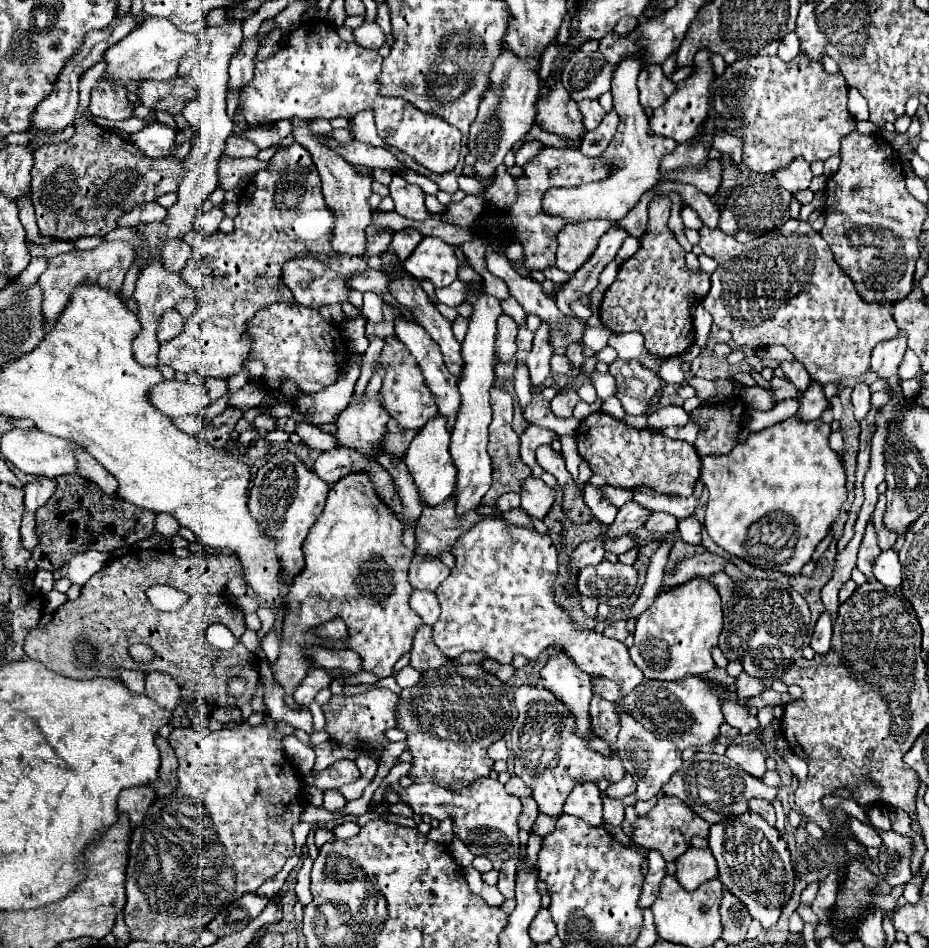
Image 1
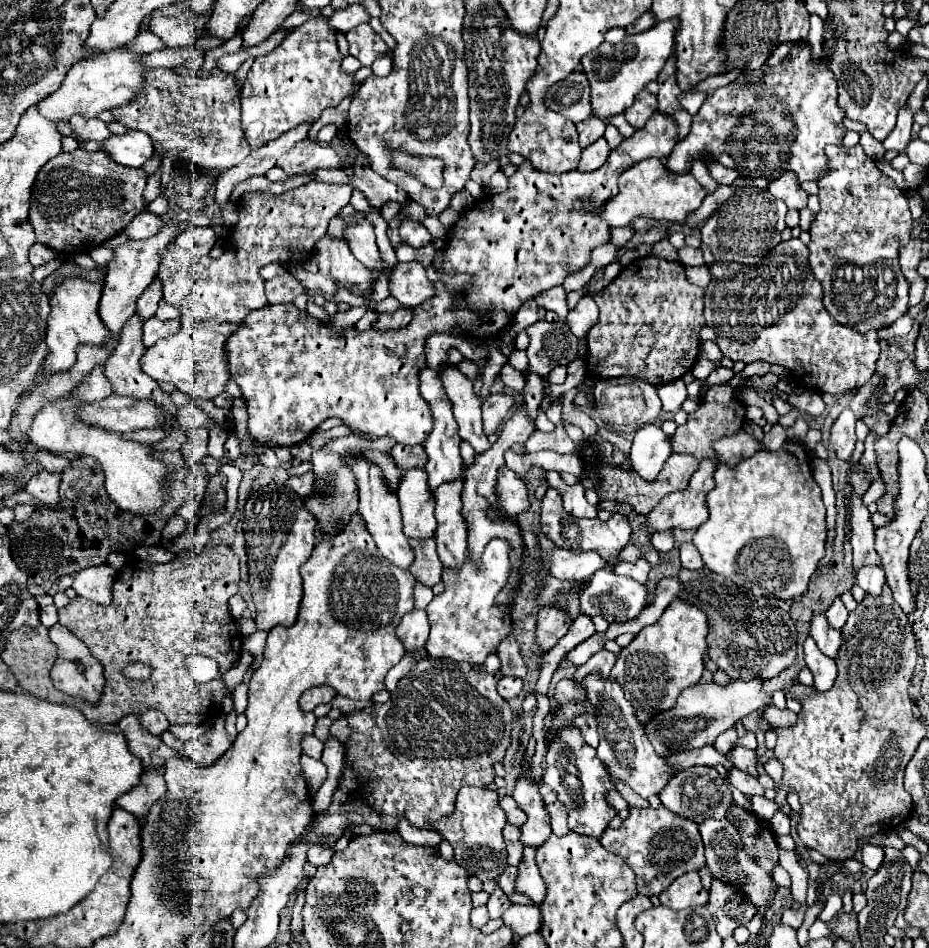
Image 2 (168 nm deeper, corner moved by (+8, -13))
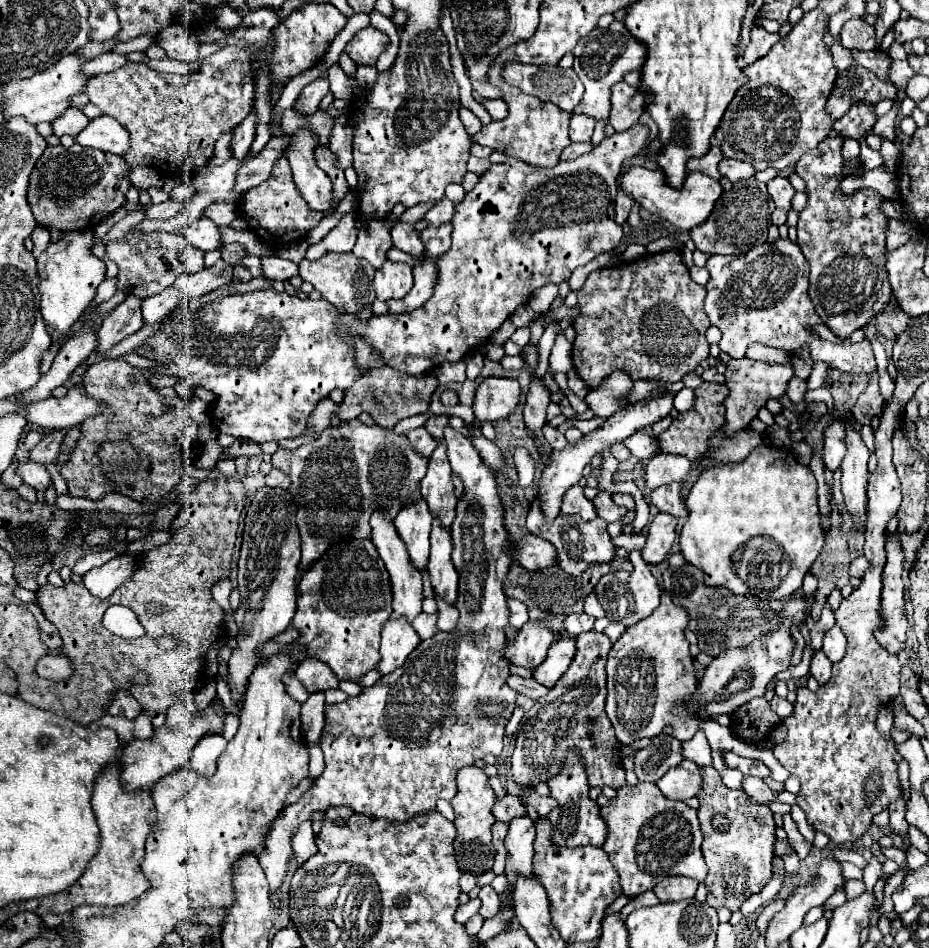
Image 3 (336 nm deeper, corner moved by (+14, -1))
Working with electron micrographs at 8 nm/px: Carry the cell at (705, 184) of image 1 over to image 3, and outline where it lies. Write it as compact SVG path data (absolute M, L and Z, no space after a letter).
M638 165L630 167L626 173L622 173L618 177L618 185L626 195L630 195L648 213L670 221L680 231L690 231L692 227L704 223L704 219L708 219L708 213L714 209L714 203L722 193L720 183L704 173L696 173L696 171L688 173L684 179L684 185L680 189L674 189L666 183L666 175L660 169L650 171L646 167L638 167Z

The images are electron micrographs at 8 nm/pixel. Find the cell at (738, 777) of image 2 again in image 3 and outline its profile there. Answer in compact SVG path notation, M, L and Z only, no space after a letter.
M752 775L744 777L742 789L744 789L754 801L758 801L758 803L768 803L768 801L774 801L774 799L776 799L774 793L770 791L770 787L768 787L760 777L752 777Z

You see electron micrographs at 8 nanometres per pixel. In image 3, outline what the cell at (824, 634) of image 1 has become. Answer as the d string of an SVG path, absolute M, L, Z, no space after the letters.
M816 651L812 655L812 661L810 661L810 675L820 683L824 685L828 679L830 679L830 673L832 673L832 661L824 655L824 651Z

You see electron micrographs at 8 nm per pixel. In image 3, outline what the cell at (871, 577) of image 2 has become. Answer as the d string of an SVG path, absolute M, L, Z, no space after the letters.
M860 555L860 557L856 557L856 559L852 561L852 565L850 565L850 575L856 577L856 579L862 579L864 573L868 571L868 567L870 567L870 561L868 561L864 555Z

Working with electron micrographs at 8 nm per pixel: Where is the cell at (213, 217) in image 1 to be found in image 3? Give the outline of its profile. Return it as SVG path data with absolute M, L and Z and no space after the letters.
M200 217L196 223L188 225L182 235L198 249L202 251L212 251L216 247L220 247L220 233L218 227L212 219L208 217Z

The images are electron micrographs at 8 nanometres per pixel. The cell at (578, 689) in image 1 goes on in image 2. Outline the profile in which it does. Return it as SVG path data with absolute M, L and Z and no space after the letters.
M566 727L556 733L548 747L550 749L546 753L546 771L542 781L550 787L550 791L556 793L558 801L566 805L570 831L600 839L608 823L616 817L616 809L604 801L604 791L614 789L604 763L598 759L596 749L582 739L576 727Z

